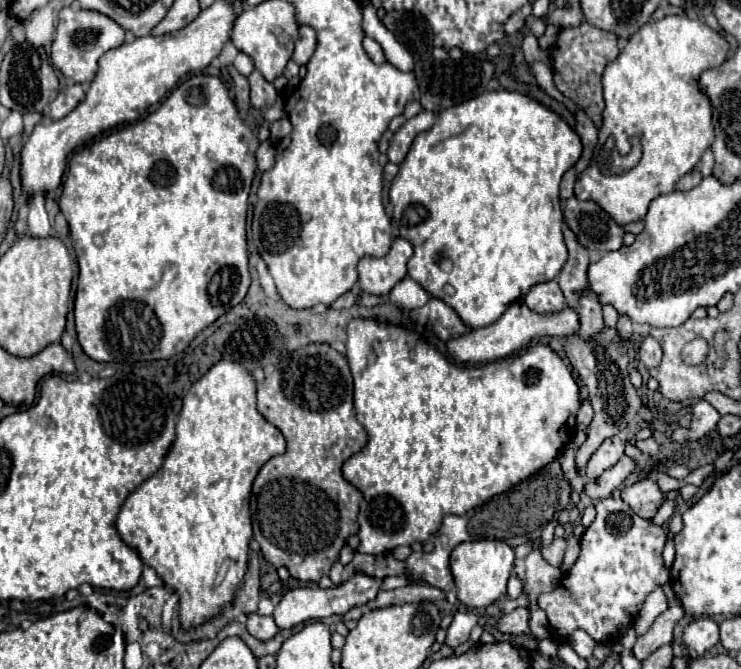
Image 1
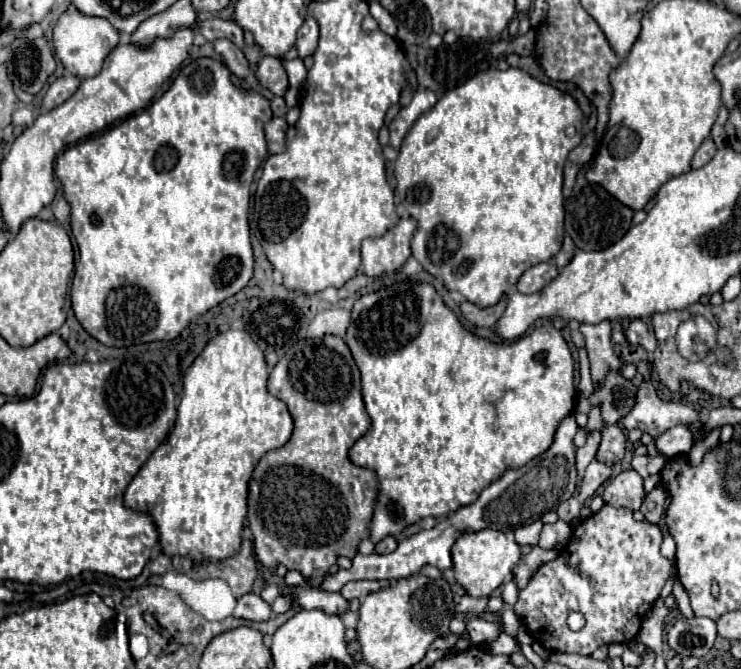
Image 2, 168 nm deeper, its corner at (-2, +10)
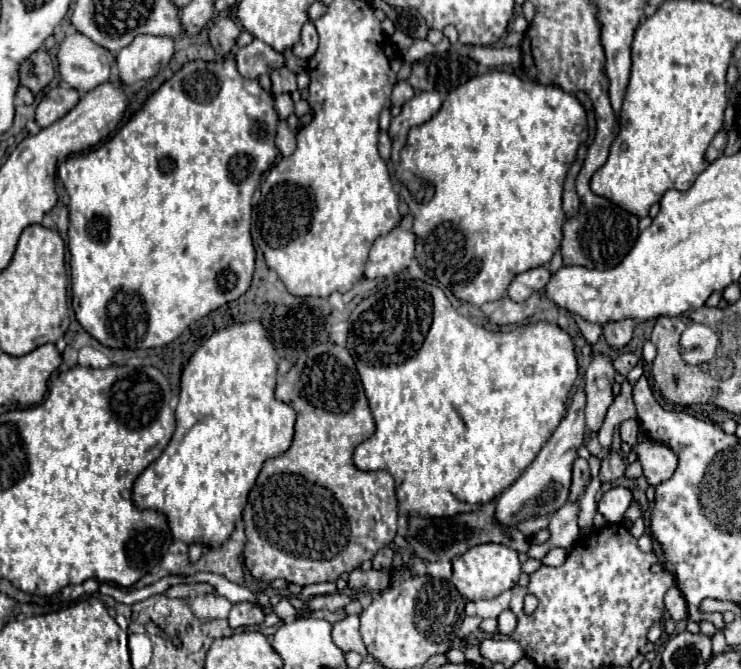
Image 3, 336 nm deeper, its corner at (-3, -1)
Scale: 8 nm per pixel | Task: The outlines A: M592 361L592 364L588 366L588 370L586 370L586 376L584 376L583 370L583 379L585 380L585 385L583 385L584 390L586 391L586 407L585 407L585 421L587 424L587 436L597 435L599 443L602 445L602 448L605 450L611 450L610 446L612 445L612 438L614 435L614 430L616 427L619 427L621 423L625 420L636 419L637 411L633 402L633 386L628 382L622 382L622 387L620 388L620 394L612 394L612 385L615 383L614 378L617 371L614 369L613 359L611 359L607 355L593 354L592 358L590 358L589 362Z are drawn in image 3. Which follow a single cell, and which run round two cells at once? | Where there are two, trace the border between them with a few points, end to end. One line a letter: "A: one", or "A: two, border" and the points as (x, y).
A: two, border (614, 396), (607, 408), (602, 424), (595, 433)

